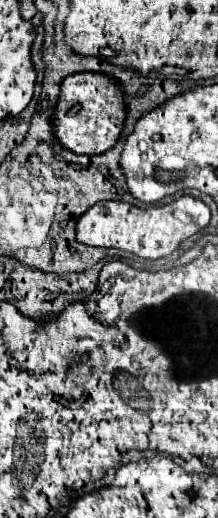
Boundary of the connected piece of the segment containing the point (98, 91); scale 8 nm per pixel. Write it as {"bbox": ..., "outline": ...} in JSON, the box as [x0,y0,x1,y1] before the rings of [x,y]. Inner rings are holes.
{"bbox":[54,72,128,156],"outline":[[[98,72],[72,74],[62,82],[60,102],[54,110],[54,134],[62,146],[66,146],[76,154],[86,154],[86,156],[102,154],[118,142],[124,130],[126,112],[128,112],[126,94],[124,86],[118,80]],[[74,104],[80,104],[82,110],[78,114],[68,114],[68,110]]]}

